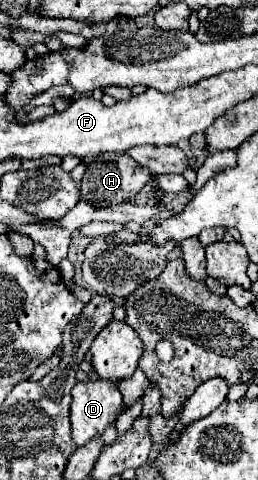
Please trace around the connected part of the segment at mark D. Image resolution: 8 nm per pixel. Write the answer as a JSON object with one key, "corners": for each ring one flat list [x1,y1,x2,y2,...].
{"corners":[[83,381,73,387,73,401,71,401,71,437,77,447,85,445,87,441,101,437,103,431,113,425,119,415,123,413,123,395,113,381]]}

